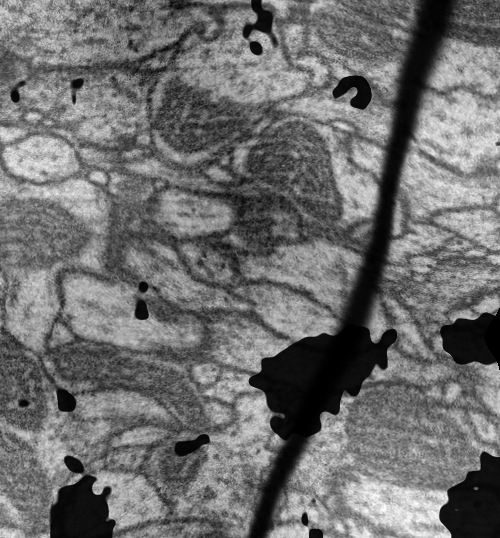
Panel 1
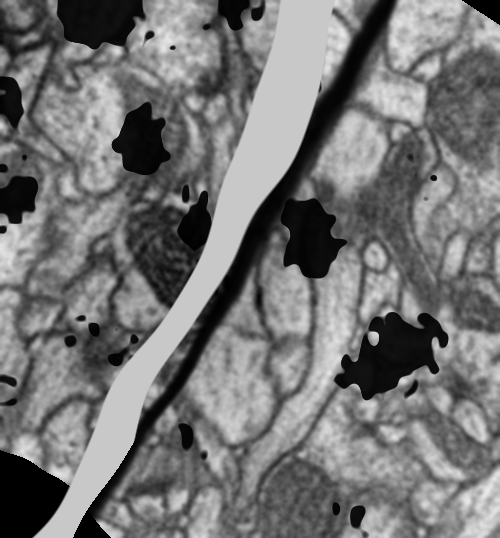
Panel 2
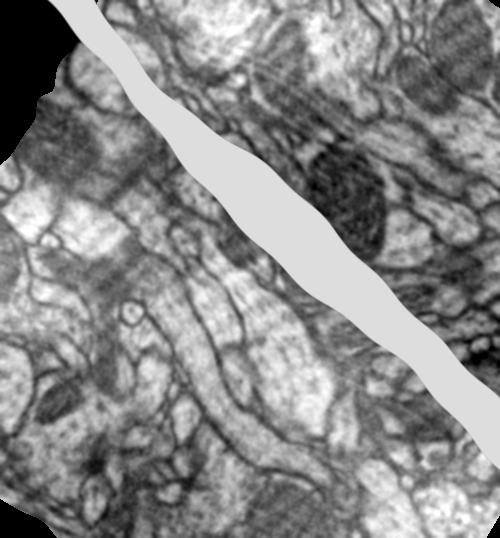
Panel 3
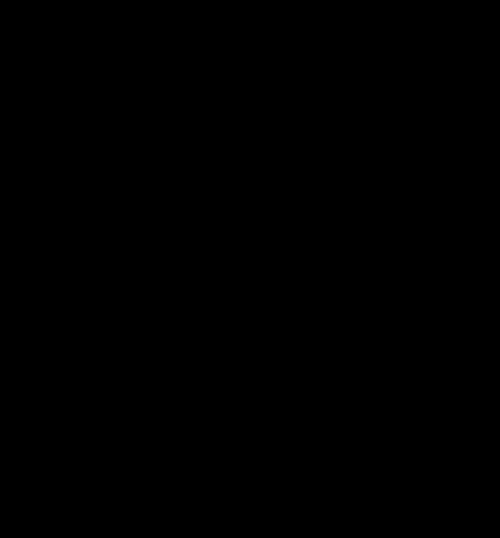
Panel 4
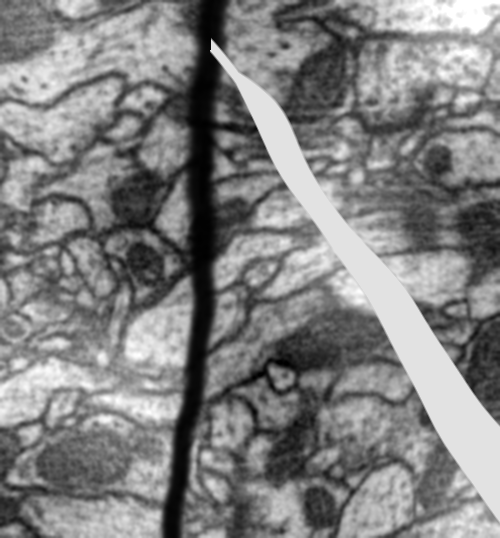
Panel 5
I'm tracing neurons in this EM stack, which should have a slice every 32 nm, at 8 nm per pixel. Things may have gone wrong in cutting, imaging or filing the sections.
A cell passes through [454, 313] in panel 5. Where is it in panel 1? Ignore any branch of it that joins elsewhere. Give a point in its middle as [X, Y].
[60, 335]

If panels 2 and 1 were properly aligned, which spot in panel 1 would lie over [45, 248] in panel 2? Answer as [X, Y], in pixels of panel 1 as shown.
[384, 101]

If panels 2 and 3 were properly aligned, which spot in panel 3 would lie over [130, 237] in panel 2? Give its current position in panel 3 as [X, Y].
[376, 174]

